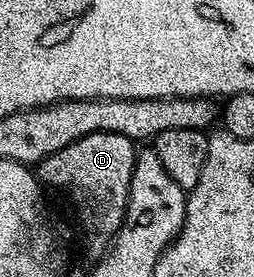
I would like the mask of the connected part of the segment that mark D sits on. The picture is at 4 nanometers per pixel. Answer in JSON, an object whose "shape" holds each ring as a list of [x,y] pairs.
{"shape":[[[91,133],[66,147],[62,147],[54,155],[50,155],[45,161],[39,162],[38,176],[49,190],[61,189],[72,200],[76,208],[76,217],[88,236],[88,241],[96,245],[99,241],[111,242],[124,221],[128,196],[130,195],[130,179],[136,162],[137,146],[126,135],[117,133]]]}

